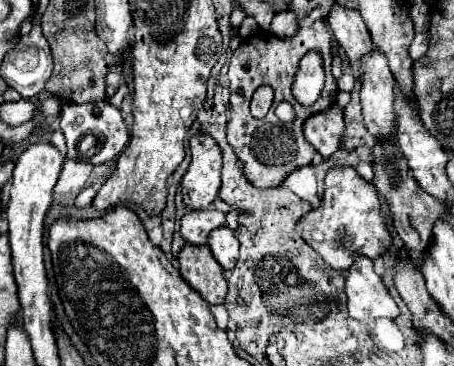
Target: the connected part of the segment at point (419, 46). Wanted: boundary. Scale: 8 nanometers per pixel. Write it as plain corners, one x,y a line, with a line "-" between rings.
417,34
411,42
409,54
413,56
413,60
421,60
421,58
425,58
427,48
429,48
429,36
427,34

